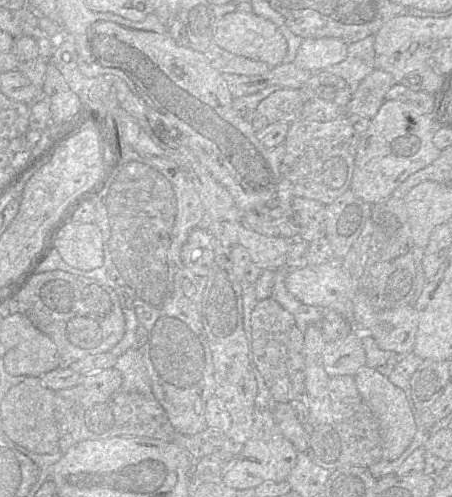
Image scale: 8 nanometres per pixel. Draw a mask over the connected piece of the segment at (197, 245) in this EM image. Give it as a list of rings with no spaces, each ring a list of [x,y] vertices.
[[[206,228],[193,229],[181,249],[181,260],[194,275],[209,275],[215,259],[215,240]]]

